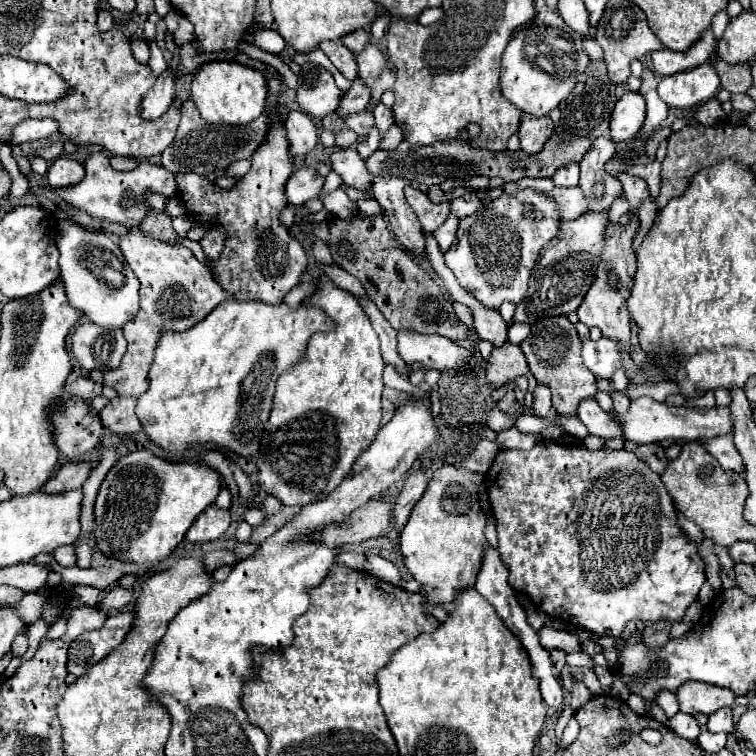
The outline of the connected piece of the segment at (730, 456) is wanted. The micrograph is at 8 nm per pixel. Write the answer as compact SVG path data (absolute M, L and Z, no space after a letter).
M716 436L706 442L706 450L720 462L724 472L740 472L742 470L742 456L736 450L732 436Z

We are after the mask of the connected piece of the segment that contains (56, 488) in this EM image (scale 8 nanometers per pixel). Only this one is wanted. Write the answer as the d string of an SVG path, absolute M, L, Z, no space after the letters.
M66 462L58 468L58 476L54 476L52 480L46 482L46 486L42 486L44 492L66 492L72 488L80 488L92 470L92 462Z

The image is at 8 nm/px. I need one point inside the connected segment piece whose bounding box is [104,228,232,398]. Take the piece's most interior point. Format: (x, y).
(176, 291)

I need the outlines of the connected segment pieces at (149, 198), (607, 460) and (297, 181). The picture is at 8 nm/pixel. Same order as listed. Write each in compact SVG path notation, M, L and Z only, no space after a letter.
M146 192L146 206L148 208L164 208L166 206L166 202L168 202L168 198L166 196L162 196L162 194L158 194L158 192Z
M540 440L534 444L532 450L500 450L494 464L484 476L484 484L490 496L492 512L498 524L498 550L502 554L502 560L508 564L510 570L510 586L518 592L524 592L530 596L532 604L546 612L548 616L562 618L574 626L582 626L590 632L596 632L598 636L620 636L628 620L662 620L668 618L670 622L682 620L686 608L698 598L698 592L702 584L706 582L704 576L704 562L698 554L698 548L686 532L676 522L676 508L672 502L672 496L664 488L660 476L648 468L646 462L642 462L634 452L630 450L600 450L590 452L584 446L576 444L562 444L556 440Z
M302 166L286 182L288 204L302 206L304 202L318 198L322 192L322 186L324 186L324 176L318 176L318 172L314 168Z

